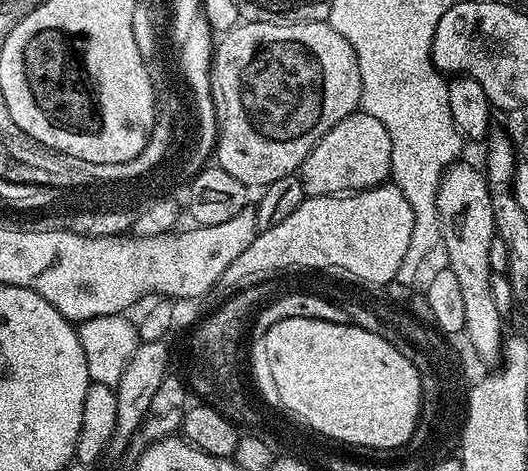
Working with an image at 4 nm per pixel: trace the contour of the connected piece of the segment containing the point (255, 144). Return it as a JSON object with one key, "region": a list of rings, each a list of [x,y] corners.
{"region":[[[301,21],[298,23],[280,22],[270,24],[269,22],[253,22],[252,24],[236,24],[230,32],[224,32],[218,37],[213,48],[211,58],[211,91],[209,93],[210,107],[216,114],[218,124],[218,139],[215,142],[214,155],[218,158],[218,167],[225,169],[237,182],[241,182],[248,190],[262,190],[268,184],[277,182],[277,178],[294,176],[302,169],[305,158],[313,150],[313,146],[337,122],[341,122],[345,117],[352,116],[361,104],[361,70],[357,66],[357,54],[337,30],[333,30],[331,23]]]}

